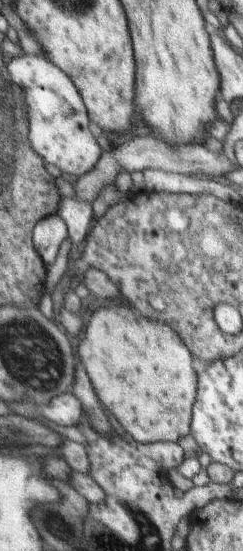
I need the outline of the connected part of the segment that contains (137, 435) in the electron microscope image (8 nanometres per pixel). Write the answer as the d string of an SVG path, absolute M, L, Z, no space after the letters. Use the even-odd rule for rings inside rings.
M126 302L97 308L77 343L77 357L85 367L97 399L119 421L124 433L142 444L178 443L179 437L189 433L189 417L193 417L193 399L198 391L191 357L165 323L143 317ZM127 335L131 337L131 351L135 351L131 357L127 357Z

